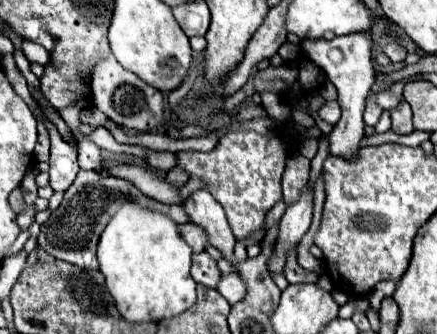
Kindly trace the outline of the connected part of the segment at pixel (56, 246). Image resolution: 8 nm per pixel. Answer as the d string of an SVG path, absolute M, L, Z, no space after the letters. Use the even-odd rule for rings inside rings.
M79 170L75 182L65 190L65 196L63 196L59 208L55 212L51 212L49 220L41 226L37 242L43 244L43 248L59 260L67 260L67 262L77 264L77 266L87 268L87 270L99 270L99 262L97 262L97 256L95 256L99 236L105 230L111 216L119 210L121 202L125 202L125 200L133 200L139 206L145 206L153 212L161 212L161 214L169 216L171 220L175 220L177 224L189 222L181 204L157 202L157 200L145 196L129 180L115 178L115 176L105 176L101 172L95 172L95 170Z

